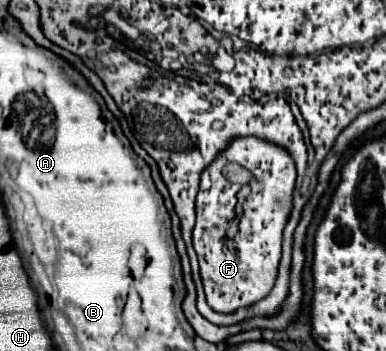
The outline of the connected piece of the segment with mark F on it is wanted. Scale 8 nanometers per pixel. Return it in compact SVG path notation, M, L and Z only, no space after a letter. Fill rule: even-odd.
M235 137L201 173L199 191L195 199L195 229L193 247L199 259L201 281L211 309L219 313L231 313L243 305L251 305L263 299L277 277L277 265L281 257L281 233L291 209L291 193L295 187L295 161L291 153L267 139L259 137ZM225 163L239 163L247 167L255 179L251 181L251 193L243 205L243 217L235 235L233 249L225 247L225 229L229 227L229 205L237 203L239 185L229 183L223 177Z

